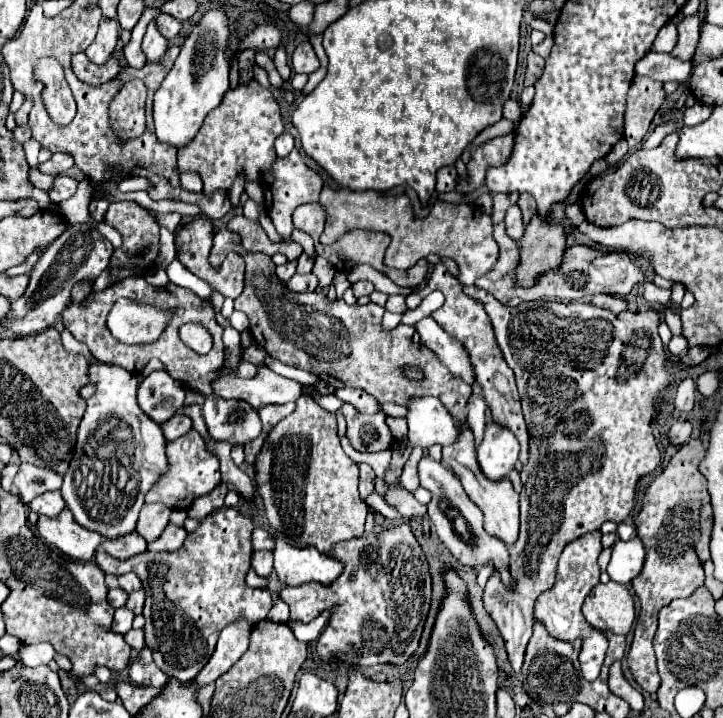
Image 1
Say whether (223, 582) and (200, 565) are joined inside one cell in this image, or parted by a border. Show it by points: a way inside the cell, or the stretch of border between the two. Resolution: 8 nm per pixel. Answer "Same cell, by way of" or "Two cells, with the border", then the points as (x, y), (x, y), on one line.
Same cell, by way of (213, 573)

